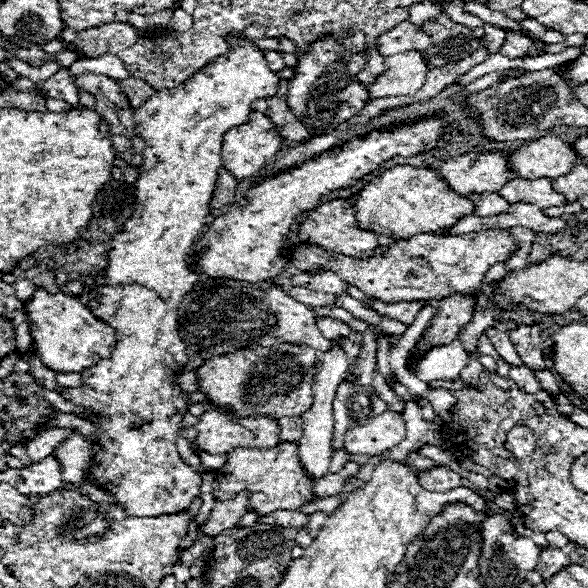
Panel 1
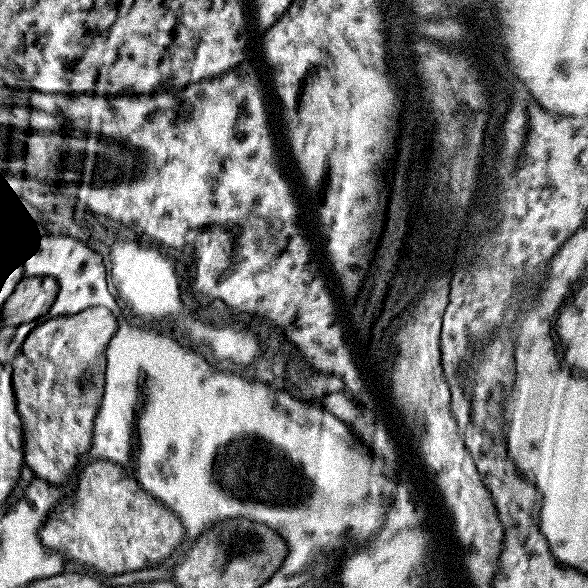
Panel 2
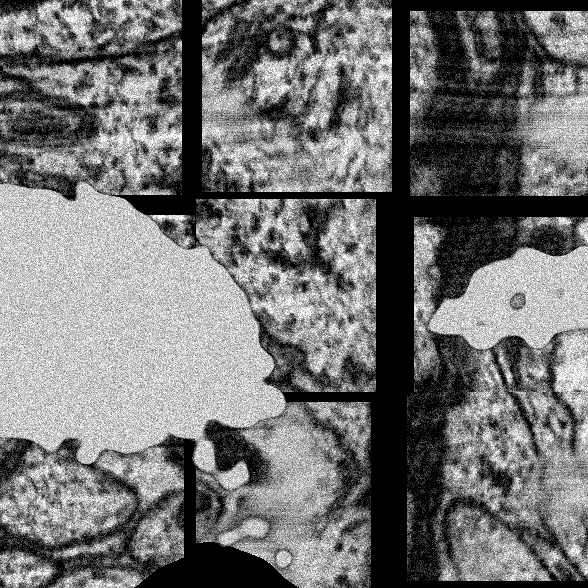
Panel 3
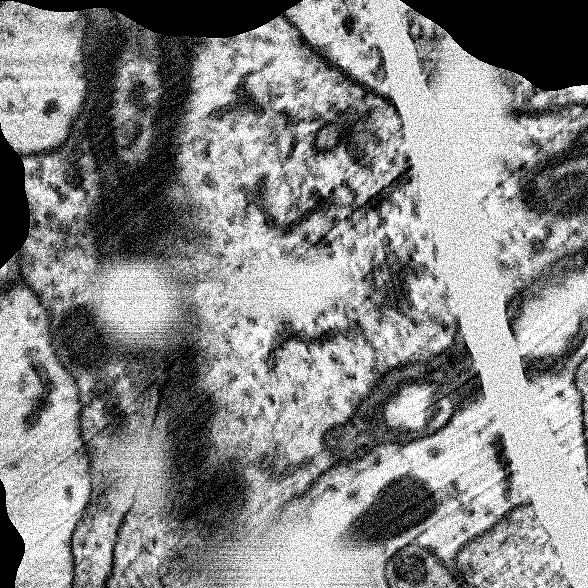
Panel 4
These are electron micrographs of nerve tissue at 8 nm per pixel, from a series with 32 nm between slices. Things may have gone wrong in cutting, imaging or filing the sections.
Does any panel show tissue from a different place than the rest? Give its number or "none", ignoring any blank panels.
1

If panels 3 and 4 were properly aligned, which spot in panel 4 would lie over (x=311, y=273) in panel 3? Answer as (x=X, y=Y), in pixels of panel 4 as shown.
(x=298, y=349)

